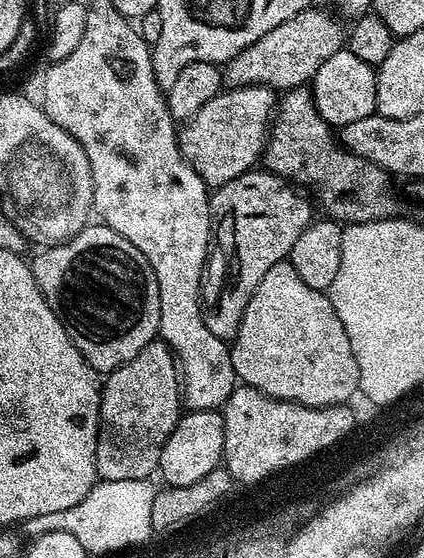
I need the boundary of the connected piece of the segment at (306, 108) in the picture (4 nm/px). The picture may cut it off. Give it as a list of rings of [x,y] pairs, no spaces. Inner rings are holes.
[[[308,86],[295,87],[292,91],[284,92],[272,116],[271,130],[268,132],[263,152],[264,166],[272,174],[286,181],[317,187],[317,199],[325,210],[322,212],[342,224],[374,223],[380,219],[394,218],[398,211],[397,203],[393,200],[393,187],[389,184],[391,182],[389,172],[382,169],[378,163],[368,163],[366,159],[360,159],[357,155],[351,154],[350,151],[345,150],[344,146],[332,147],[329,144],[329,134],[331,134],[331,128],[323,121],[323,117],[319,117],[313,104],[312,90]]]

